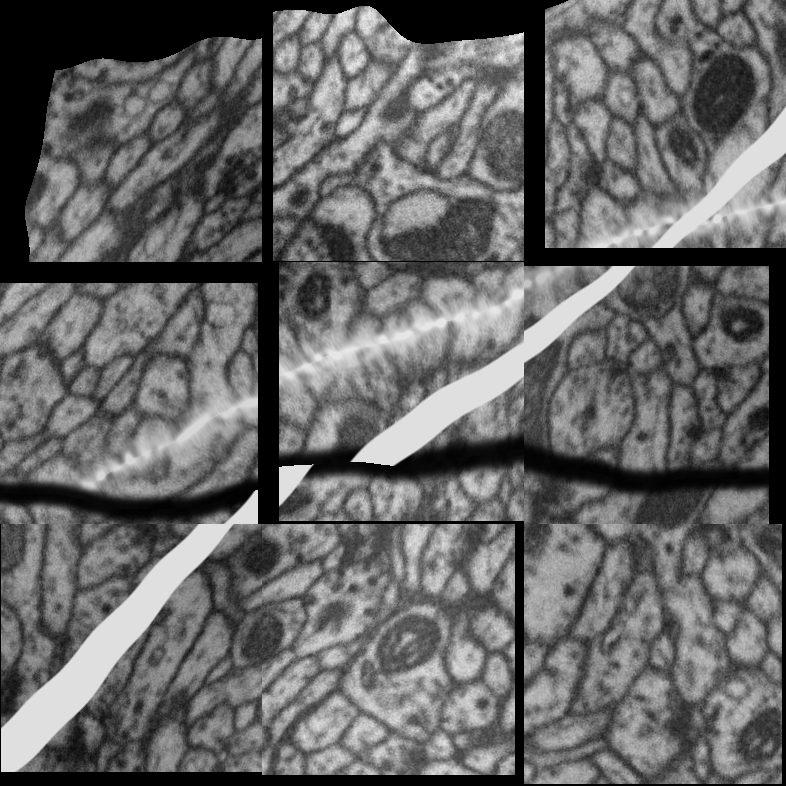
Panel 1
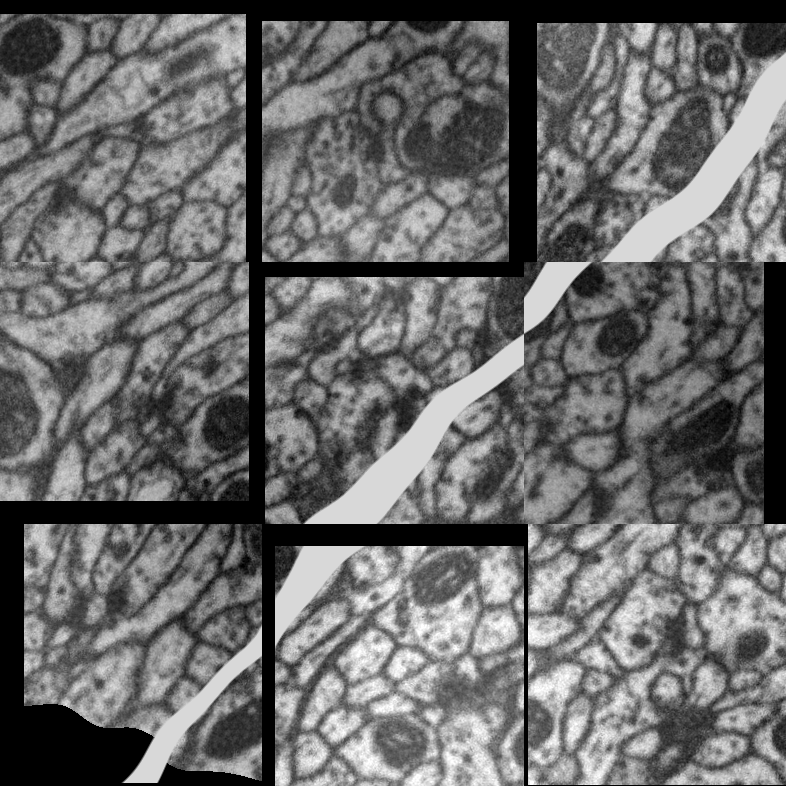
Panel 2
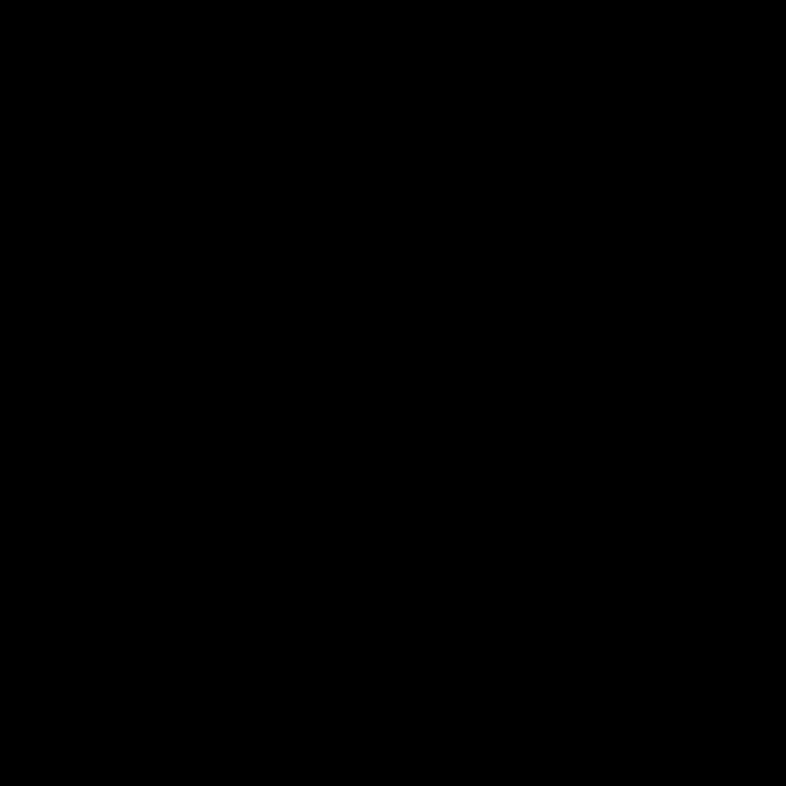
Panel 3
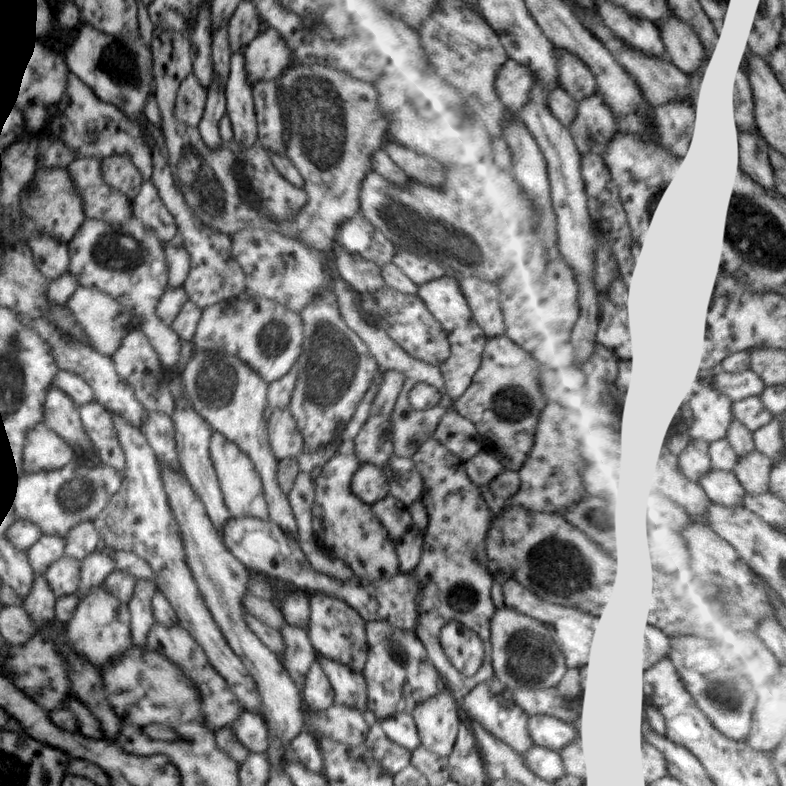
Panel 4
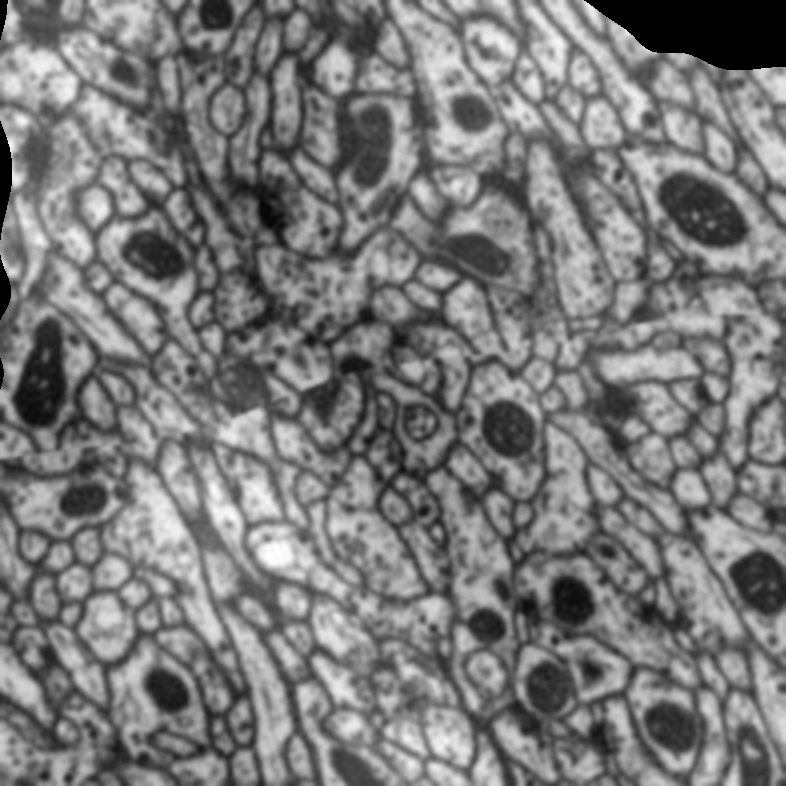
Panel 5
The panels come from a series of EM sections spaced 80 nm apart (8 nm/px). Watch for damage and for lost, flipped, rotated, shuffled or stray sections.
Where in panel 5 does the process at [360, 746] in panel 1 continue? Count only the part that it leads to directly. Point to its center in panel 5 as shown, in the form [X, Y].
[406, 733]

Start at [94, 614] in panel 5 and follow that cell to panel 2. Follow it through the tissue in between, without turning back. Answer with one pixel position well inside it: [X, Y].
[747, 628]

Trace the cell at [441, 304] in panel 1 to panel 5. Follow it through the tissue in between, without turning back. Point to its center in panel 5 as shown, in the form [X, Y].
[438, 278]

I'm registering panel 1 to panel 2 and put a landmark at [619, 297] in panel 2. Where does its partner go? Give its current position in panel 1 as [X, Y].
[596, 425]

